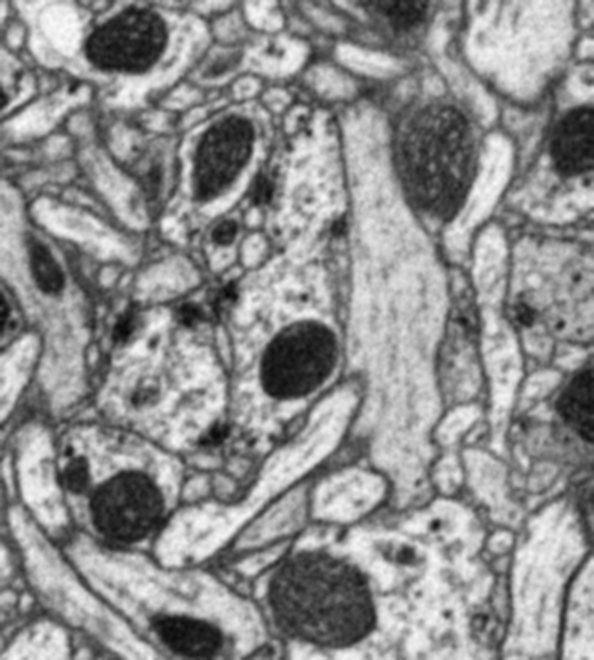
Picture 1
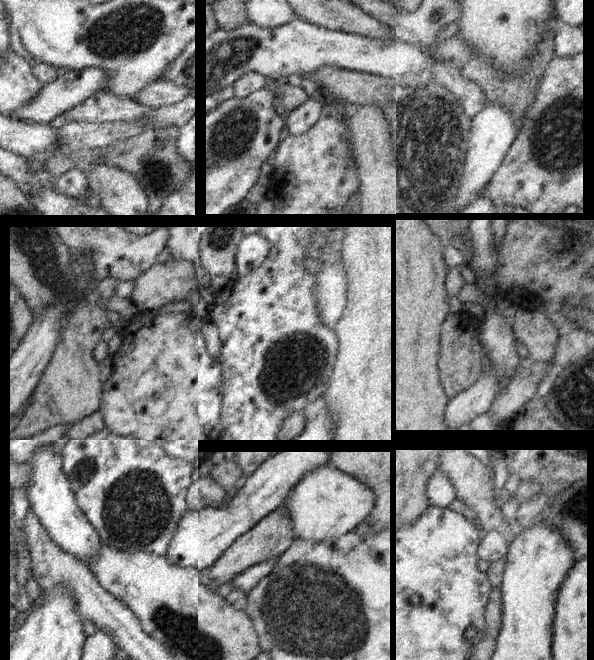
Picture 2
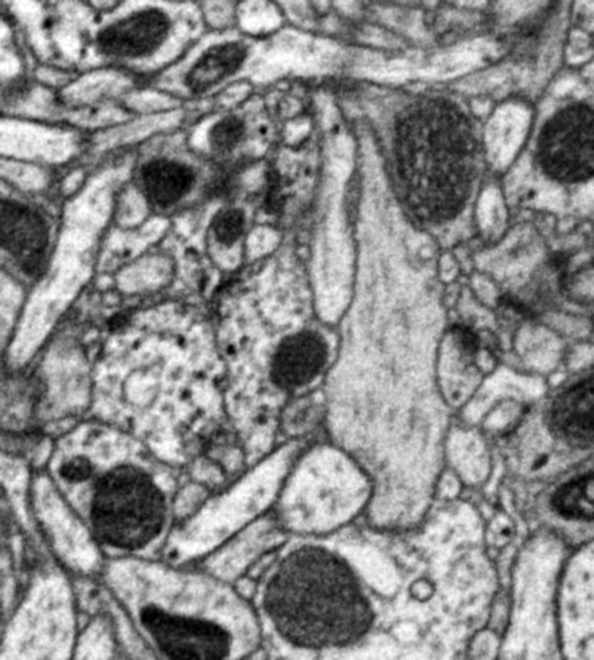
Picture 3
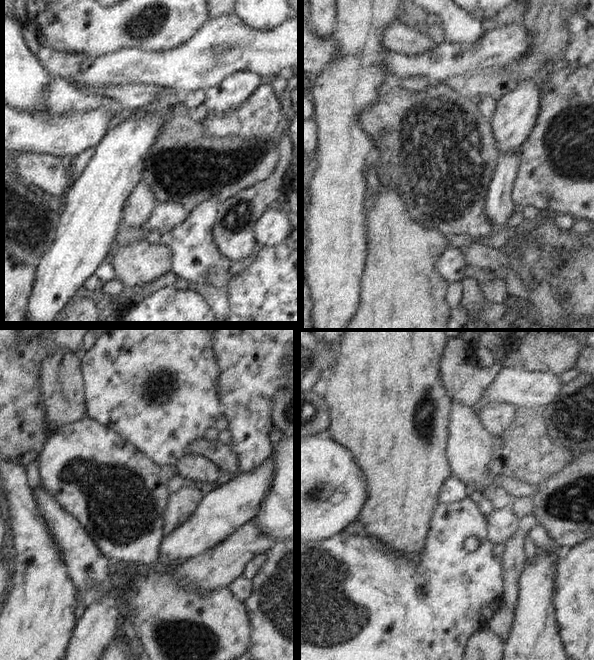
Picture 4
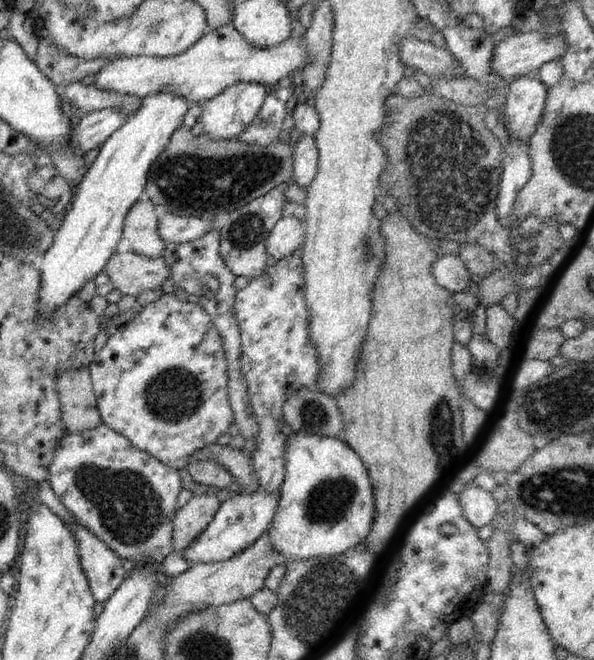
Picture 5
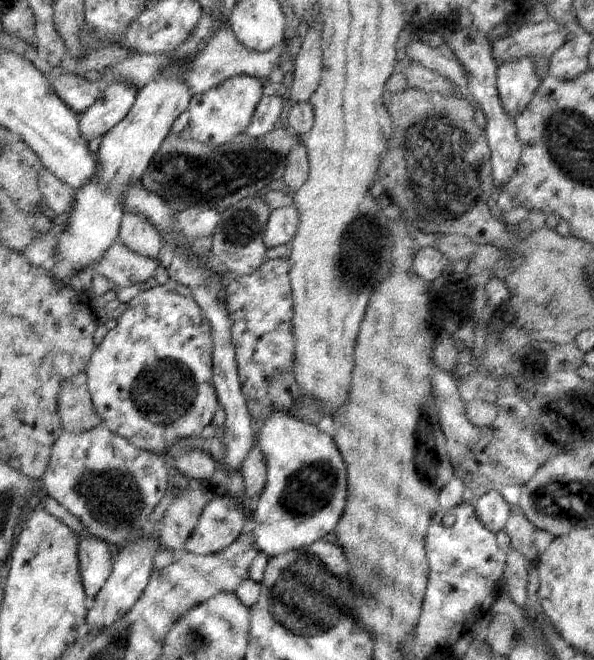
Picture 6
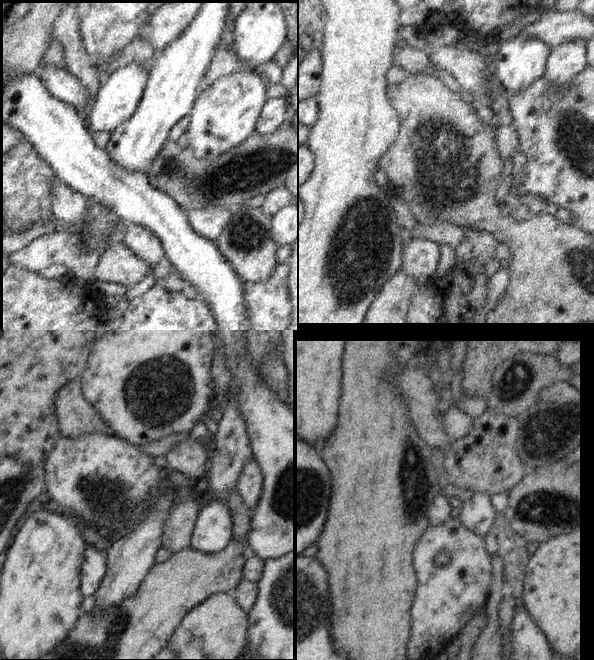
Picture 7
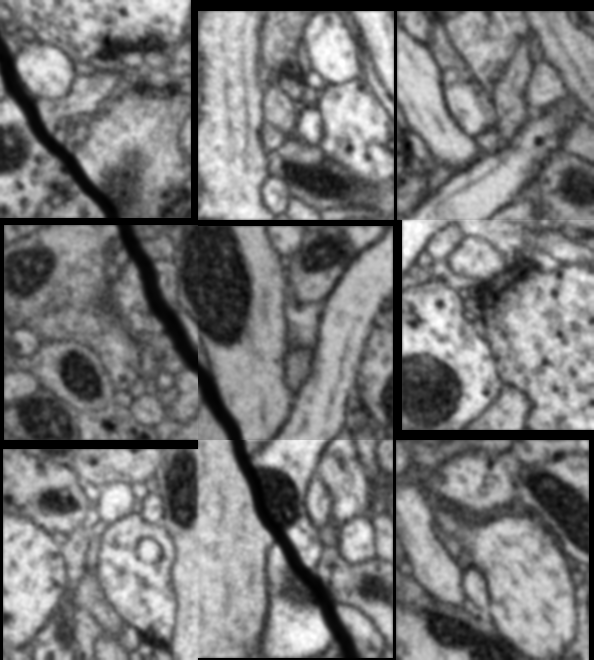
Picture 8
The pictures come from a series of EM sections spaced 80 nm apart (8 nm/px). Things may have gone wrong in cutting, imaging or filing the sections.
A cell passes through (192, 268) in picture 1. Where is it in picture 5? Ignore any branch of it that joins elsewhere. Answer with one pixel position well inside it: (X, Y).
(131, 273)

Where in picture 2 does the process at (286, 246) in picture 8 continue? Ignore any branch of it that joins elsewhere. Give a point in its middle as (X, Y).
(253, 252)

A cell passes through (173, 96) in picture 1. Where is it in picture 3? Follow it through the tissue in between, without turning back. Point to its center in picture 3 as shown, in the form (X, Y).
(142, 102)

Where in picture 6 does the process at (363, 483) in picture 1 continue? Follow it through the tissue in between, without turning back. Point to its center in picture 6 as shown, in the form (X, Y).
(306, 492)

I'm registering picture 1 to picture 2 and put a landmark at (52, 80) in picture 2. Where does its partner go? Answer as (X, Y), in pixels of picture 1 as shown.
(56, 86)

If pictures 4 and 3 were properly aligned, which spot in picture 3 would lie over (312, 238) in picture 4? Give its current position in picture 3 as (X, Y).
(306, 241)

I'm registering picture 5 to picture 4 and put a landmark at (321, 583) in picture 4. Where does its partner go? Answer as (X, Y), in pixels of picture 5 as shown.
(342, 596)

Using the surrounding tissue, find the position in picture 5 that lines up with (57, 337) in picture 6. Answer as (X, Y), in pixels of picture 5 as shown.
(60, 339)

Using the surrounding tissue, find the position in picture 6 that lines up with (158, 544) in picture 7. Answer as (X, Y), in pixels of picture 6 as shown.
(162, 545)

